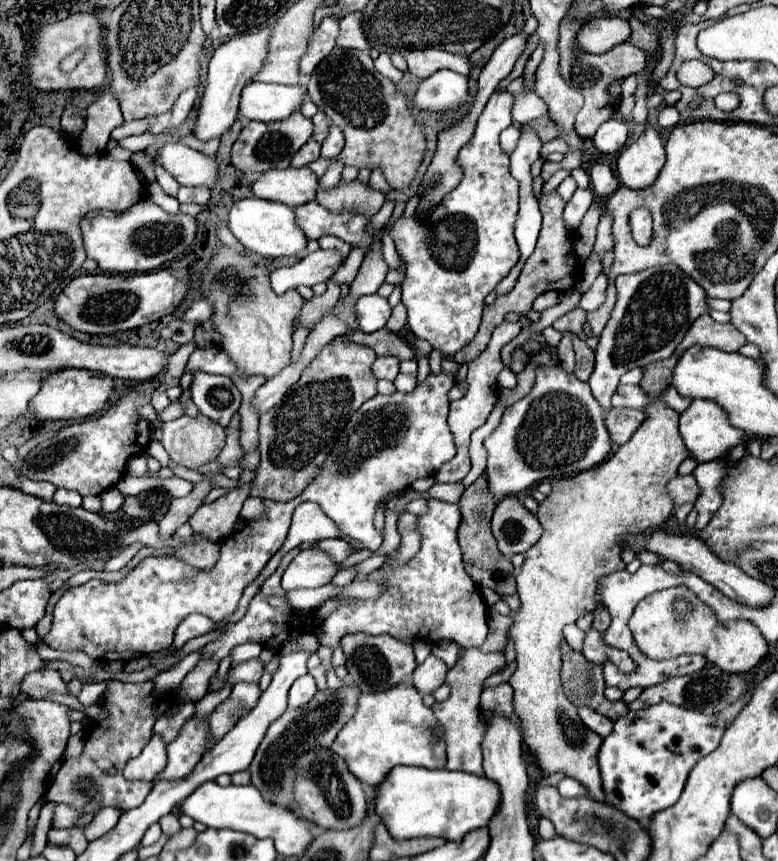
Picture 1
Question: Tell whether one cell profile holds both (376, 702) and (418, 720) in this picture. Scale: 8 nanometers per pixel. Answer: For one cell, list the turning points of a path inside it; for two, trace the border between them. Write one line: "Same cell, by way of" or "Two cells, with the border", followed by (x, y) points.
Same cell, by way of (397, 714)

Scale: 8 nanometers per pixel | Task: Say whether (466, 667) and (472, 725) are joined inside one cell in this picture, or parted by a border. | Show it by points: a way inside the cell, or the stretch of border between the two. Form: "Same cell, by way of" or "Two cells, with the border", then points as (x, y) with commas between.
Same cell, by way of (468, 708)

